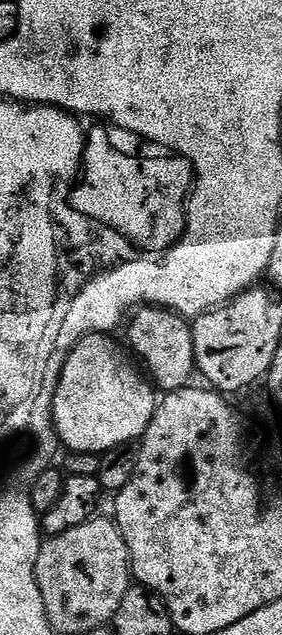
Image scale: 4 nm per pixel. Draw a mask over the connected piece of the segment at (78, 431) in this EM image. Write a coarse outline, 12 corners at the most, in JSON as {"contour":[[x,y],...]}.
{"contour":[[110,334],[60,372],[54,433],[101,456],[138,442],[155,387]]}

